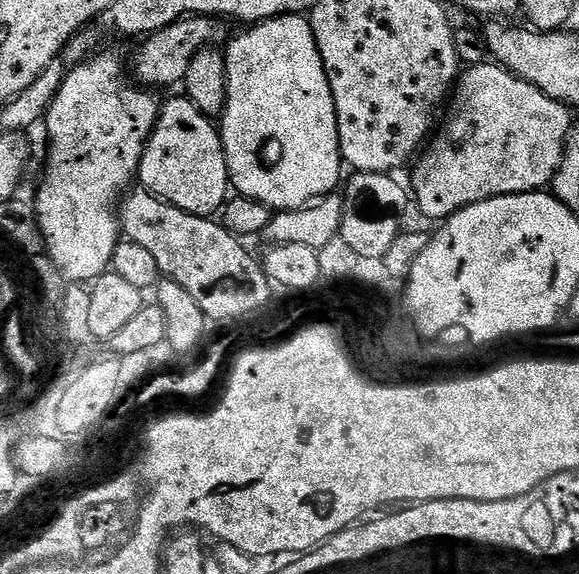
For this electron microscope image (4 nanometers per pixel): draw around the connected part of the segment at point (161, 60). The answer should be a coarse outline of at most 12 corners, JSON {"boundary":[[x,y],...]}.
{"boundary":[[189,16],[147,35],[135,77],[179,87],[198,52],[223,47],[229,23]]}

